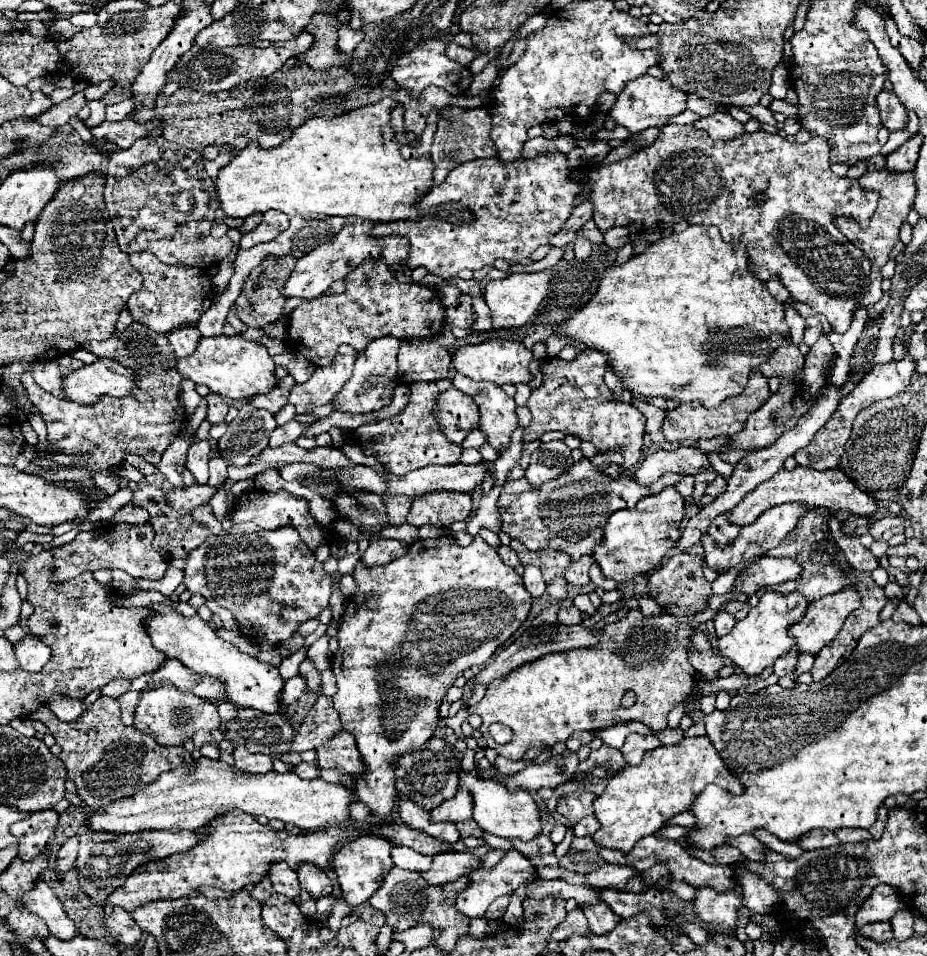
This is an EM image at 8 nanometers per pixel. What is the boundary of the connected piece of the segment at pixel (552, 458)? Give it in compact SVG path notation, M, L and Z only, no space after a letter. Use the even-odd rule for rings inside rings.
M553 440L553 442L543 442L533 454L531 454L531 464L525 470L525 478L533 486L541 486L547 480L559 478L573 466L571 458L571 448L563 440Z

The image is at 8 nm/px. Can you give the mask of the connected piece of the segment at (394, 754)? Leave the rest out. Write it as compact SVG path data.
M441 536L441 538L433 538L433 540L417 540L409 546L407 554L385 564L385 566L375 566L375 568L365 568L361 562L355 566L353 570L353 578L357 580L357 592L349 598L349 604L345 608L345 614L339 622L339 650L331 656L331 670L337 678L337 694L333 696L333 704L335 710L339 712L345 730L349 730L355 736L357 742L357 750L361 754L361 762L363 762L363 772L355 778L355 792L359 802L363 802L365 806L371 808L371 816L373 822L381 822L385 820L395 806L397 800L397 788L395 788L395 770L397 770L397 760L401 756L405 756L407 752L411 752L413 748L423 748L429 738L433 736L433 730L439 724L439 714L437 708L441 704L441 700L445 698L445 692L453 686L455 678L459 678L467 668L471 666L481 666L485 664L493 652L525 622L525 618L529 616L531 610L531 594L525 590L523 580L515 574L513 568L507 568L501 558L497 556L495 548L491 548L481 536L475 536L473 542L469 546L459 546L457 540L453 536Z

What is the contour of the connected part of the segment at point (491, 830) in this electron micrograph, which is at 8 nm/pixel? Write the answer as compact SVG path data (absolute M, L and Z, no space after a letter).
M465 770L459 772L459 786L469 790L469 794L473 796L473 820L487 834L503 836L503 838L533 840L541 832L539 808L529 792L509 792L505 784L499 784L495 780L489 780Z

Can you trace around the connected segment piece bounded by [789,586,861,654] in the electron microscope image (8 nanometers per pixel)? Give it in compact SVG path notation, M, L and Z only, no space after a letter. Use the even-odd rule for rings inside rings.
M851 586L811 602L805 616L789 628L789 634L795 638L795 648L801 654L817 654L833 640L833 636L837 636L849 612L859 604L859 594ZM807 618L811 618L811 622Z

